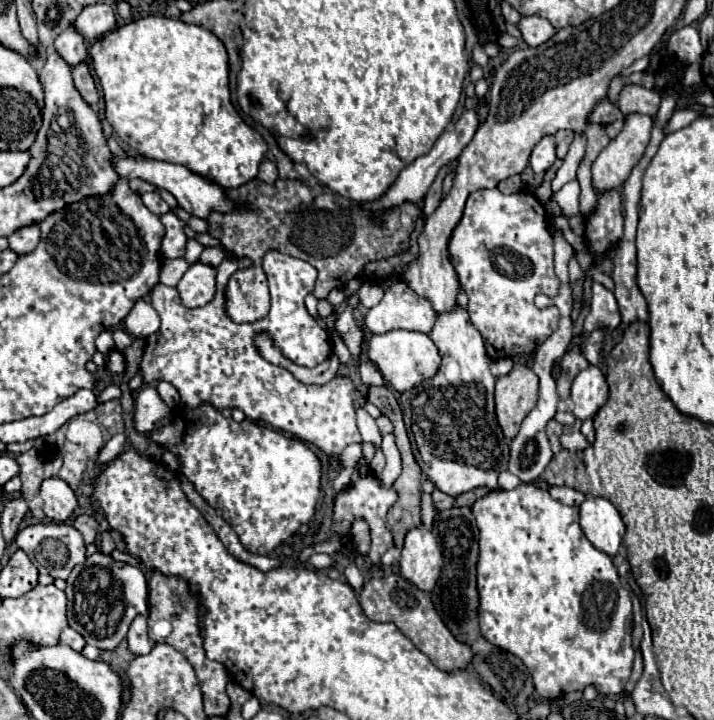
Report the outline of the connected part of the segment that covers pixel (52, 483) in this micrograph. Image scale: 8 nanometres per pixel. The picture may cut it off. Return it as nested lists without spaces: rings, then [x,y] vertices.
[[[47,478],[41,486],[41,498],[43,498],[43,512],[51,522],[63,524],[69,520],[73,510],[77,508],[77,498],[73,490],[67,486],[67,482],[59,478]]]

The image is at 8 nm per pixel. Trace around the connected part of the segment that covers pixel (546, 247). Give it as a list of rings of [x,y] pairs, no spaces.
[[[491,188],[491,190],[477,190],[473,194],[469,194],[469,200],[465,204],[465,212],[459,220],[459,224],[453,228],[451,232],[451,238],[449,238],[449,246],[447,246],[447,252],[449,252],[449,260],[457,272],[457,278],[459,278],[459,284],[461,288],[465,290],[467,298],[469,298],[469,318],[471,318],[471,324],[481,332],[483,340],[485,340],[485,346],[489,348],[489,354],[491,358],[511,358],[511,354],[517,354],[517,352],[523,352],[523,350],[533,350],[537,344],[543,344],[559,326],[559,308],[557,306],[549,306],[549,308],[535,308],[533,304],[533,298],[535,294],[543,292],[547,296],[557,296],[559,294],[559,278],[555,276],[555,270],[553,270],[553,236],[549,232],[549,224],[547,224],[547,218],[545,218],[545,208],[539,204],[539,200],[529,194],[529,192],[517,192],[517,194],[511,194],[511,196],[505,196],[501,194],[497,188]]]

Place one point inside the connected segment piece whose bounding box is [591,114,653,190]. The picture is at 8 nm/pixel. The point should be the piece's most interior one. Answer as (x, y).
(610, 170)

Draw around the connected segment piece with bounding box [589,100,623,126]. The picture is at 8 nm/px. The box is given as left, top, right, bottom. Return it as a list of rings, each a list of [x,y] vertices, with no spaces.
[[[603,100],[593,112],[591,112],[591,116],[589,116],[589,122],[597,122],[597,124],[609,124],[609,122],[613,122],[613,120],[621,120],[623,118],[623,114],[619,112],[619,108],[617,106],[607,106],[607,100]]]

